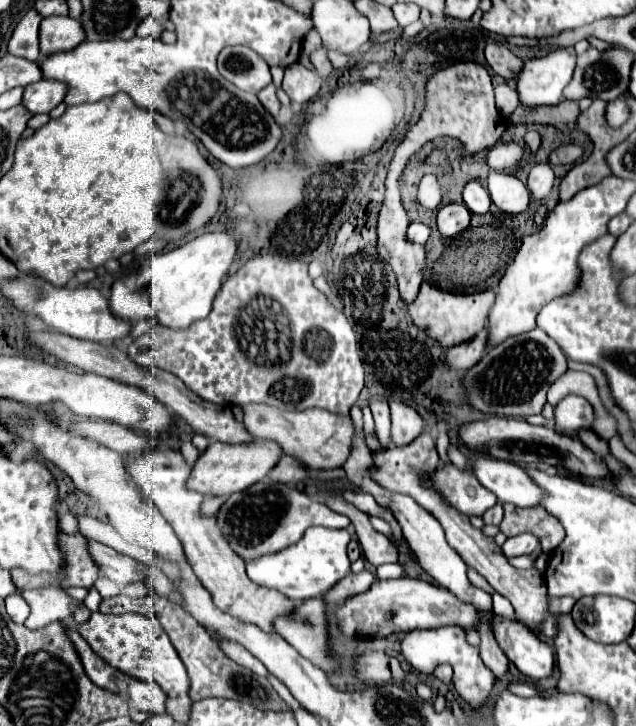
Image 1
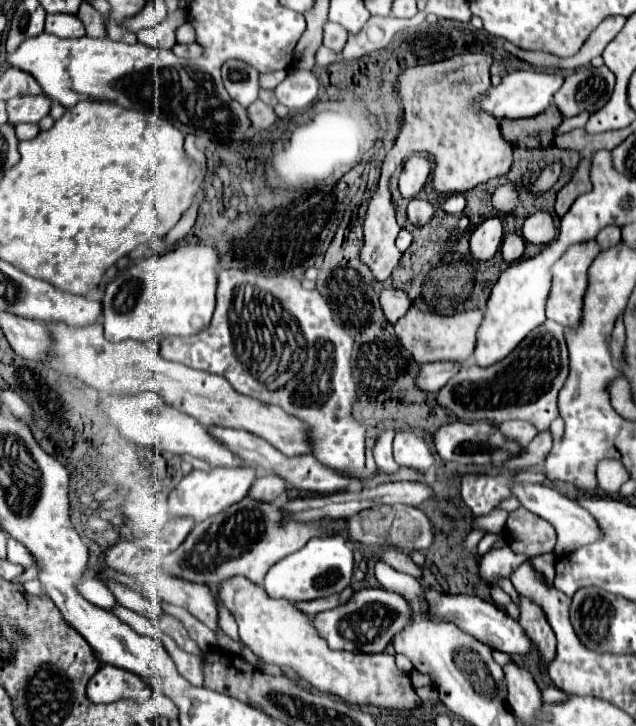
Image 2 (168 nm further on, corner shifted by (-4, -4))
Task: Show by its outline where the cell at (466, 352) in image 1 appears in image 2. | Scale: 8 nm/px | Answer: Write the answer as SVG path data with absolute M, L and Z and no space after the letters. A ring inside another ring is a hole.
M449 361L425 363L417 377L417 385L425 391L441 391L441 387L445 387L445 383L453 375L457 375L459 367L461 367L461 363L449 363Z

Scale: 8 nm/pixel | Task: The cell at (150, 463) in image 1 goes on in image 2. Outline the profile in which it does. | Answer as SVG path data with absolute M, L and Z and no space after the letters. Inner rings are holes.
M237 575L217 585L217 599L233 613L239 625L239 639L257 657L277 667L291 667L315 689L339 695L347 703L355 705L375 705L385 709L413 709L421 705L421 699L409 687L409 677L401 673L399 681L399 669L393 655L367 655L329 649L325 639L317 635L317 629L313 627L313 619L309 615L297 611L295 603L287 599L269 597L263 585L257 585Z

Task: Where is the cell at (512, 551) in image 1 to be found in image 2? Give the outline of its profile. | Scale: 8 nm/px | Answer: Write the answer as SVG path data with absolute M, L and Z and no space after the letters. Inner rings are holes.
M505 545L501 549L491 549L481 557L481 565L479 565L481 579L489 585L493 581L493 577L497 577L497 575L509 577L509 573L515 571L527 559L529 559L527 555L513 553L509 545Z

